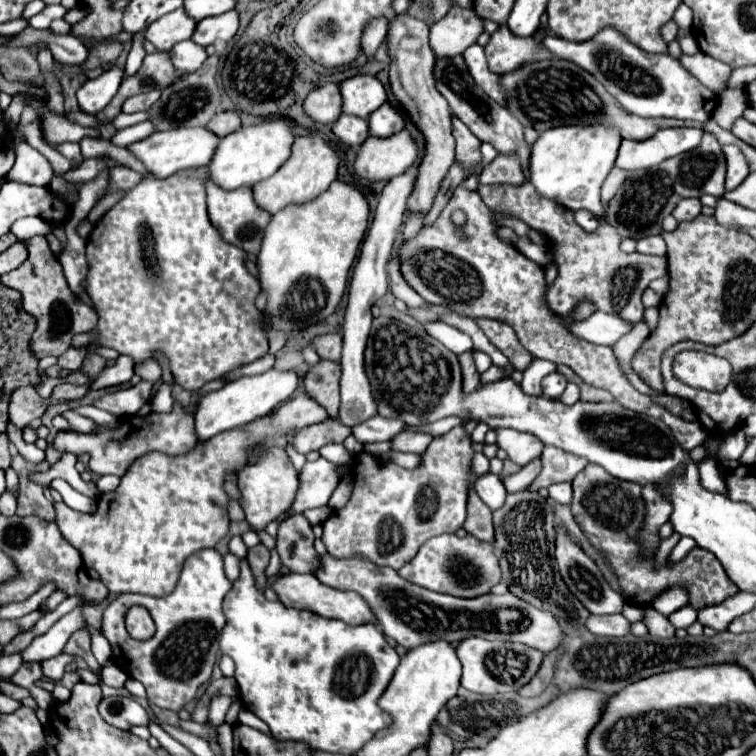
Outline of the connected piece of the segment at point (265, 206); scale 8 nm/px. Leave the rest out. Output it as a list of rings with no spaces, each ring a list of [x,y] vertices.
[[[299,136],[295,138],[291,156],[281,166],[281,170],[277,170],[271,178],[261,180],[257,182],[257,186],[253,186],[253,198],[257,206],[261,206],[261,210],[273,216],[289,204],[305,204],[317,198],[337,178],[337,168],[339,168],[339,156],[329,148],[325,140],[317,136]]]

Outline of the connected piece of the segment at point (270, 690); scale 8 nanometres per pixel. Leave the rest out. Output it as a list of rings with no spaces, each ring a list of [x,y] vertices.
[[[241,560],[241,576],[233,590],[225,596],[223,612],[227,624],[221,632],[221,652],[235,662],[235,680],[239,684],[241,702],[259,716],[277,740],[305,742],[313,750],[333,754],[353,754],[369,742],[381,728],[391,724],[387,712],[377,706],[379,696],[399,666],[399,654],[385,640],[375,624],[349,626],[341,620],[329,620],[309,610],[285,608],[281,602],[267,602],[263,592],[255,588],[249,564]]]

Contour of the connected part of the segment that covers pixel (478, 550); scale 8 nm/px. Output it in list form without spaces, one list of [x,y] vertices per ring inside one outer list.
[[[441,534],[431,538],[425,542],[425,546],[421,546],[417,556],[399,570],[399,574],[423,588],[459,598],[477,598],[481,594],[489,594],[491,588],[501,582],[501,566],[493,546],[473,538],[471,534],[465,538],[459,538],[457,534]]]

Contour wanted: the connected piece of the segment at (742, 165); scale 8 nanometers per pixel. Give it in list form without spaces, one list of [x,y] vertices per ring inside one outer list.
[[[723,146],[723,154],[725,154],[725,160],[727,160],[725,188],[733,190],[749,176],[749,164],[747,164],[739,146]]]

